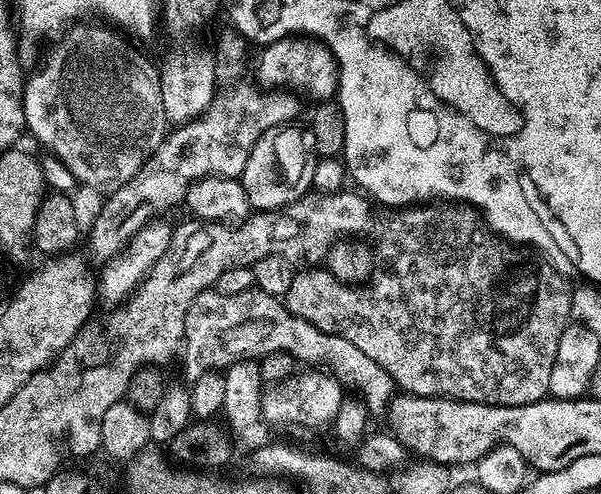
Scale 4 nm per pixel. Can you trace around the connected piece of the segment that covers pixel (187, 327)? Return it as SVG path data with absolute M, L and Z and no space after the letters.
M213 288L200 292L188 308L188 316L184 320L184 332L186 333L184 353L181 355L180 363L182 362L190 380L200 378L210 371L225 371L227 367L240 361L259 360L272 353L294 354L297 350L294 346L298 346L297 353L299 355L302 353L306 357L307 367L321 368L332 374L333 378L340 382L347 391L355 390L353 393L361 399L371 415L385 415L396 394L394 381L390 379L388 372L384 372L384 368L380 368L376 360L364 356L364 352L356 348L356 344L335 334L320 332L320 328L316 328L308 320L300 320L300 316L288 312L282 298L274 298L268 292L257 288L245 290L236 296L224 296Z

